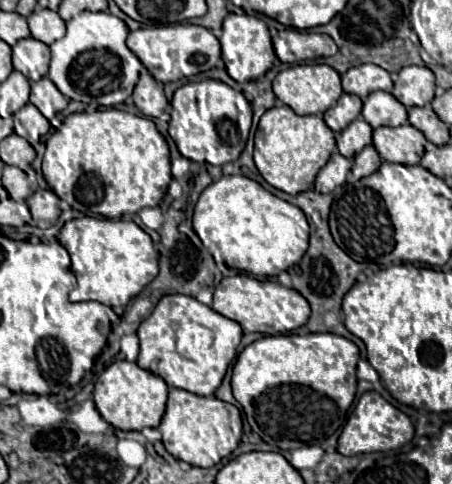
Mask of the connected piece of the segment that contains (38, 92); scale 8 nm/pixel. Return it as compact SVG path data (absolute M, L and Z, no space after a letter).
M41 77L37 83L31 85L29 102L33 103L48 121L58 116L59 111L67 107L67 99L59 93L55 83L49 77Z

